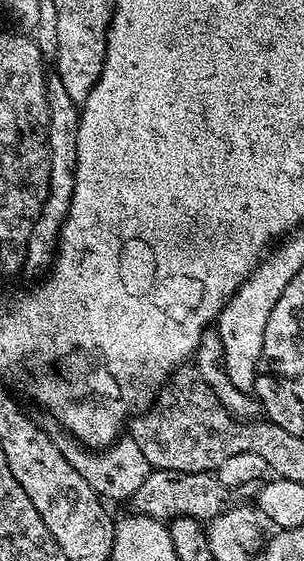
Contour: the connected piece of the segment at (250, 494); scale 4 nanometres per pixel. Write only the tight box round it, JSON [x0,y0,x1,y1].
[131,469,258,522]

